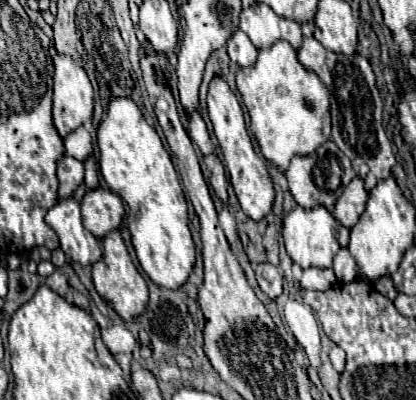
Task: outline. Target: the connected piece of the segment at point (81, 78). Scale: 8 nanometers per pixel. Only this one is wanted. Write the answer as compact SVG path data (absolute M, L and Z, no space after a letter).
M57 54L53 64L53 122L61 138L65 138L93 116L93 86L71 56Z

